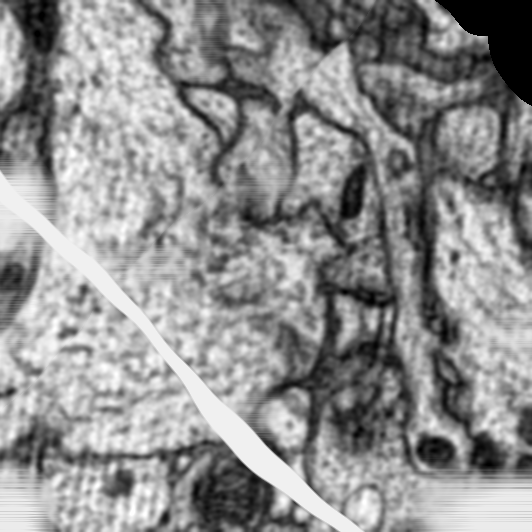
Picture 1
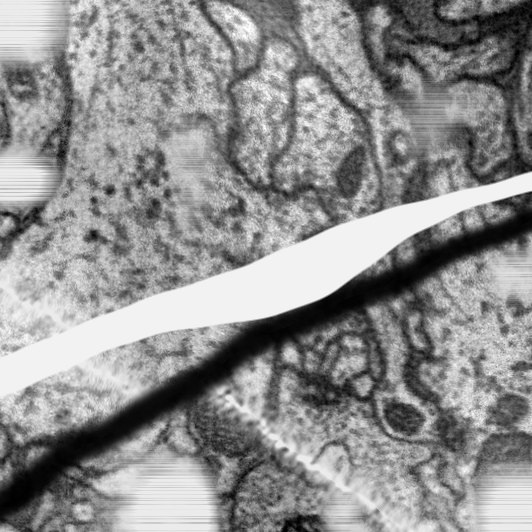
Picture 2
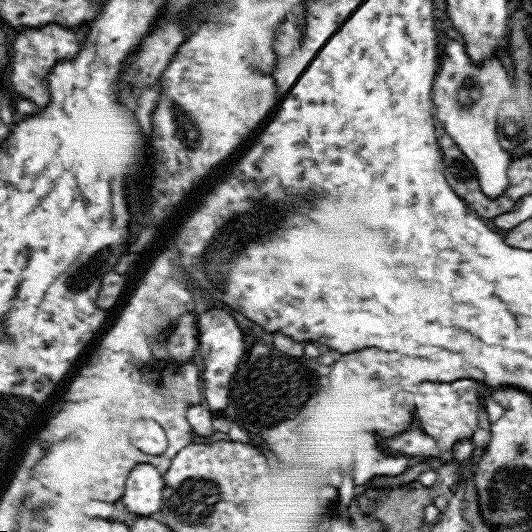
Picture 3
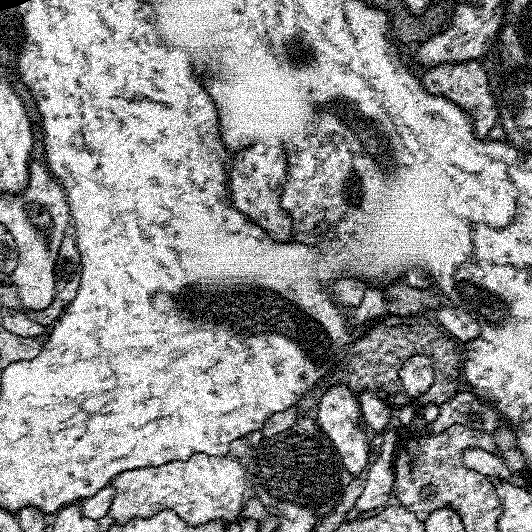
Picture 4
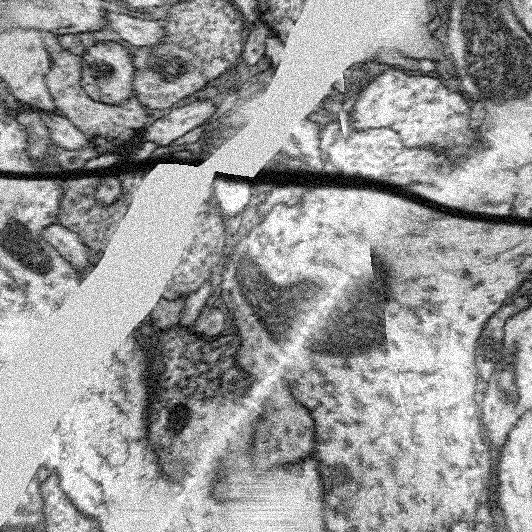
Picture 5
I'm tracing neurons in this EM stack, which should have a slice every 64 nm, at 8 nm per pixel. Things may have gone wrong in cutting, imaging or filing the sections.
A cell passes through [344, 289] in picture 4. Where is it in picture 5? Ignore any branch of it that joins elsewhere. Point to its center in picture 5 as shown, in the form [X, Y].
[212, 321]

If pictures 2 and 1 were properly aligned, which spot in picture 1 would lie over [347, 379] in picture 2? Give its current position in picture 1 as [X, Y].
[380, 420]

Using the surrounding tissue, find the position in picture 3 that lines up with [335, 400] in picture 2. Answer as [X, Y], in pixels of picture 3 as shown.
[143, 368]

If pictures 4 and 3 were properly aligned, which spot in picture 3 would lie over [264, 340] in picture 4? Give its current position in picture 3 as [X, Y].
[267, 250]

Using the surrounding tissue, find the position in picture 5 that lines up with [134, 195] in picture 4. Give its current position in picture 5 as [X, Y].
[409, 410]

